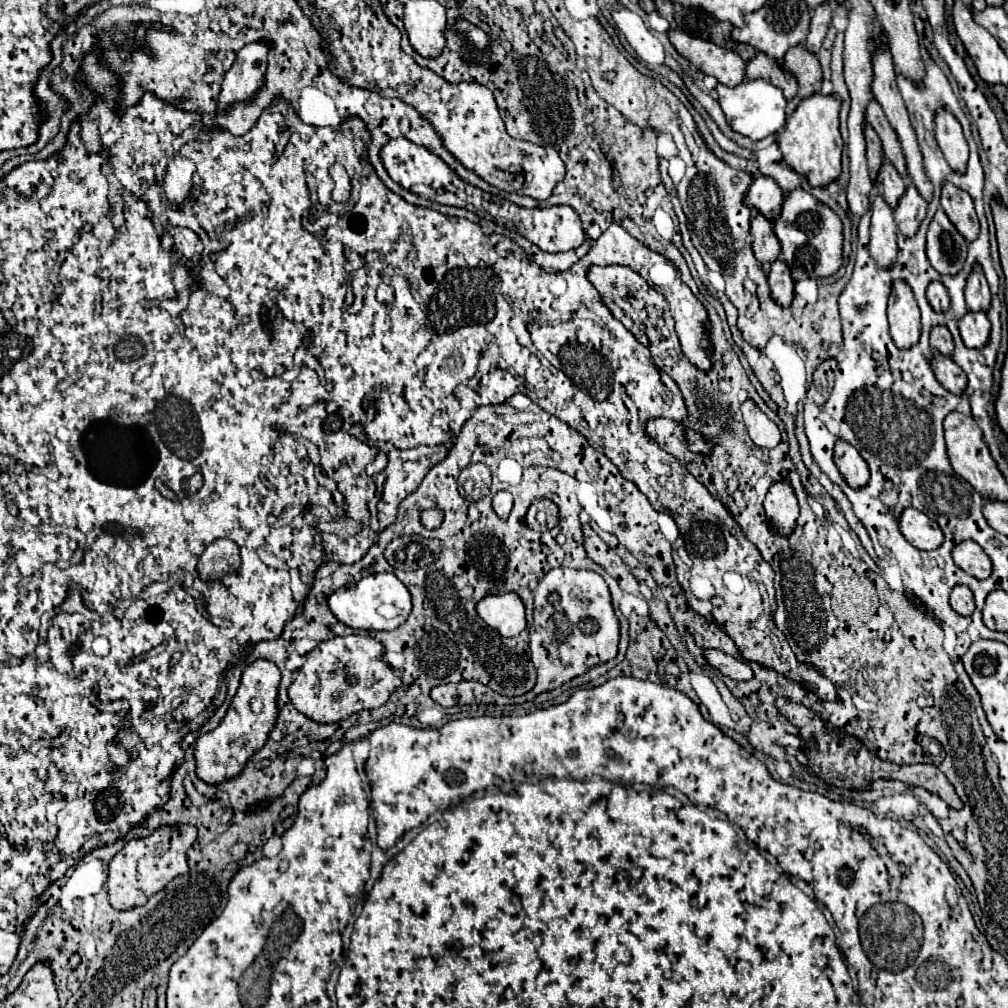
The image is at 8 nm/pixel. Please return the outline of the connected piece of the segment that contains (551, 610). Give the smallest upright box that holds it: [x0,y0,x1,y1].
[530,568,620,680]

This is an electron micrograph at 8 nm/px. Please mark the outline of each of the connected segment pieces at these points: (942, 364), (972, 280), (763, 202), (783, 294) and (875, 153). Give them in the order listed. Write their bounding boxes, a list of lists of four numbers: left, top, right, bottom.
[[930,354,966,394],[966,266,990,310],[744,176,784,222],[768,260,794,308],[864,122,882,184]]

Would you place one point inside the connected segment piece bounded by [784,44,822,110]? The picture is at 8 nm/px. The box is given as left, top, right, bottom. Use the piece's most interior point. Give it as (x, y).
(802, 65)

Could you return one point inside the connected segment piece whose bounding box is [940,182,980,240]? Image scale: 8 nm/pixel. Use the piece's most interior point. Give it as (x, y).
(957, 204)

